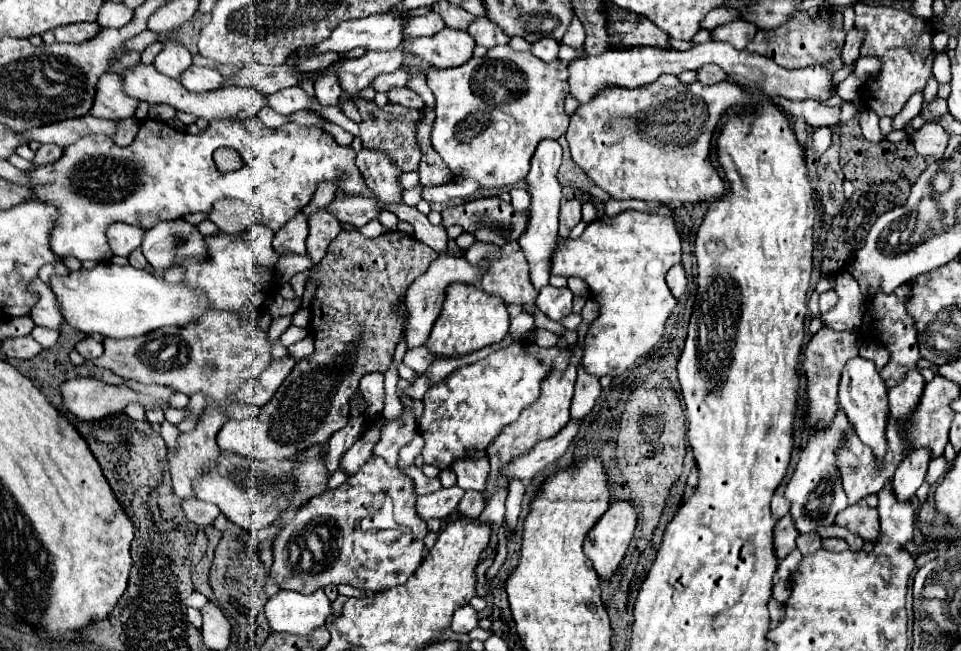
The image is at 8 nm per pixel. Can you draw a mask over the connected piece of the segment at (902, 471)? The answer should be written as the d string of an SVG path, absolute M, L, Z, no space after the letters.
M913 448L905 454L893 476L893 492L897 494L897 498L909 500L915 496L917 488L925 482L929 460L931 460L929 448Z

